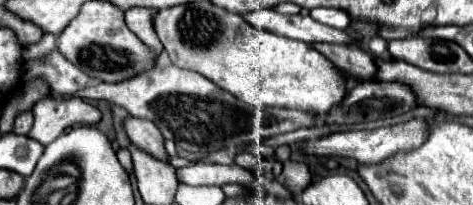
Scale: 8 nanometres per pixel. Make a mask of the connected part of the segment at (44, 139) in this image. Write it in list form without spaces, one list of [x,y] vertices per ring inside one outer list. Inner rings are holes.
[[[53,95],[37,101],[33,105],[33,115],[35,115],[35,123],[33,129],[29,131],[29,137],[43,145],[55,141],[63,133],[63,129],[75,123],[95,125],[101,119],[99,109],[85,103],[81,97],[63,99],[61,95]]]

